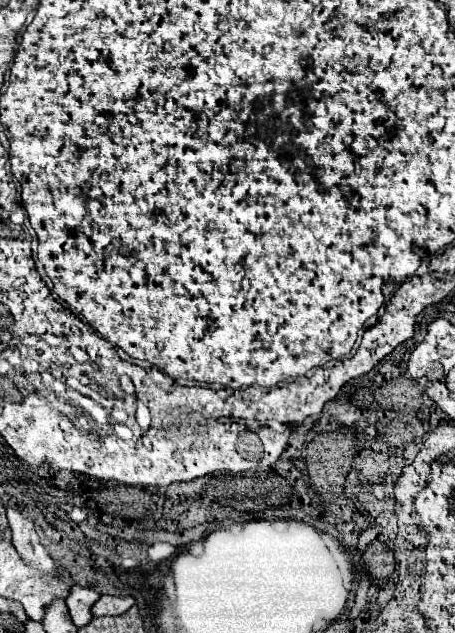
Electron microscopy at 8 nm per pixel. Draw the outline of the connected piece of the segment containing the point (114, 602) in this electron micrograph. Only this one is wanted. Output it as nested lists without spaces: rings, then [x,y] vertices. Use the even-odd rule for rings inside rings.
[[[102,596],[94,608],[92,616],[118,616],[124,614],[134,604],[134,598],[118,598],[118,596]]]

